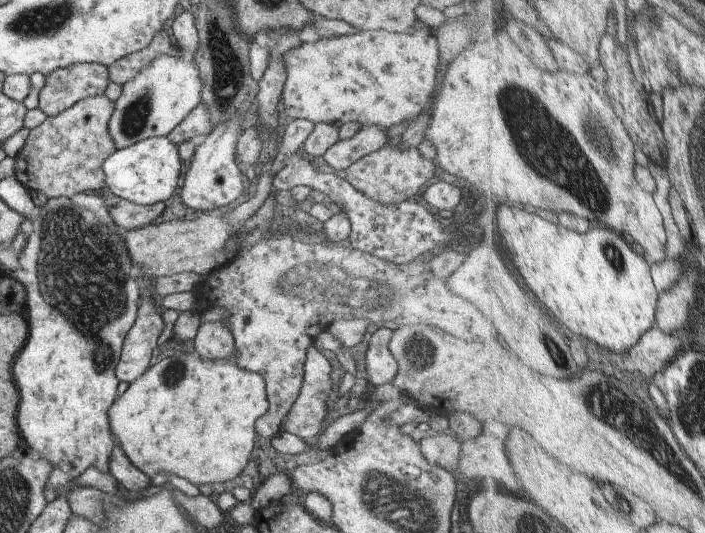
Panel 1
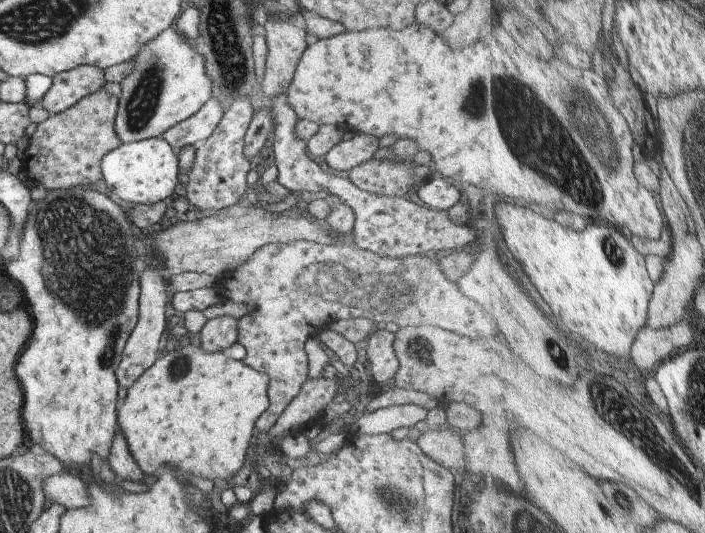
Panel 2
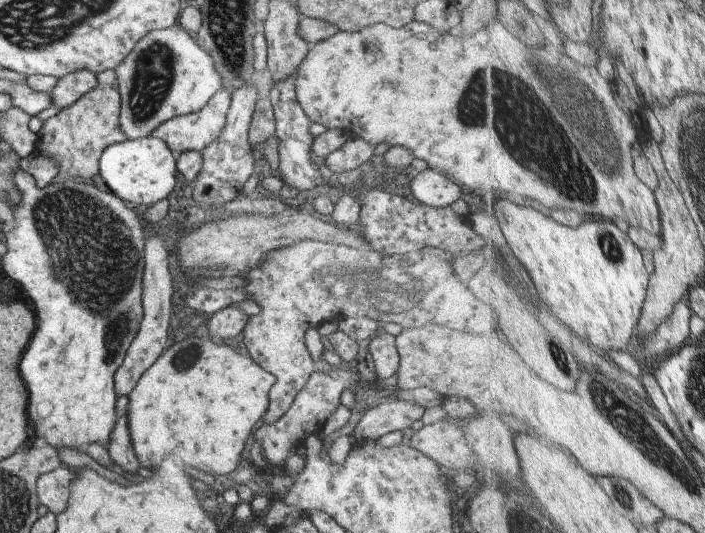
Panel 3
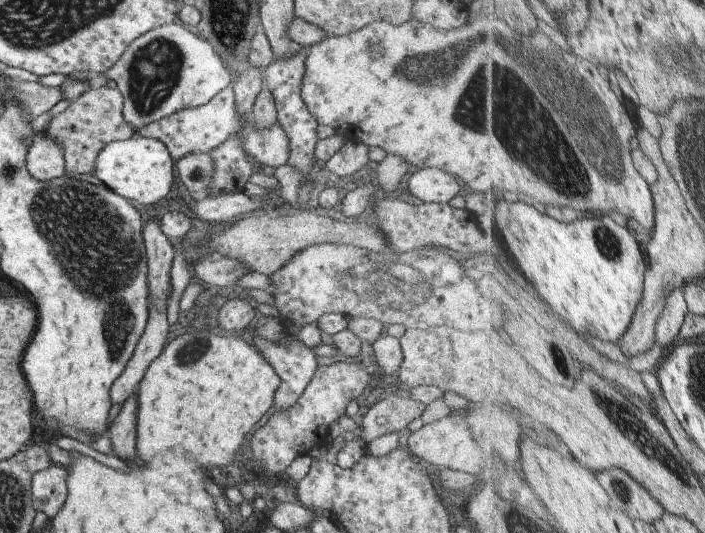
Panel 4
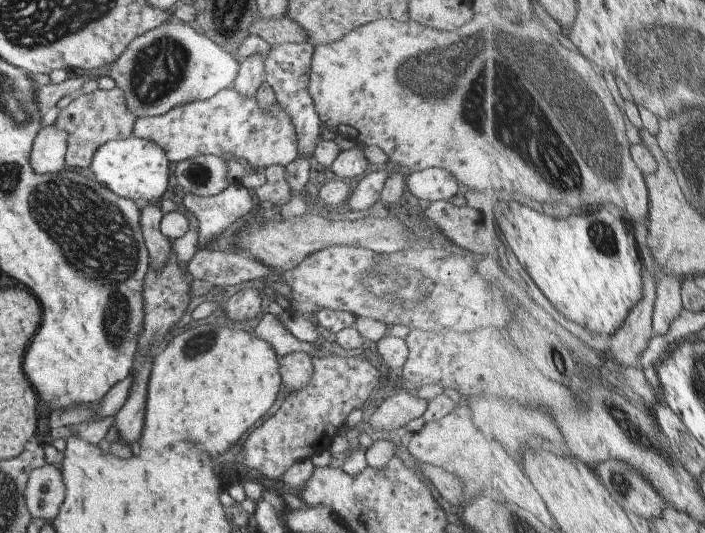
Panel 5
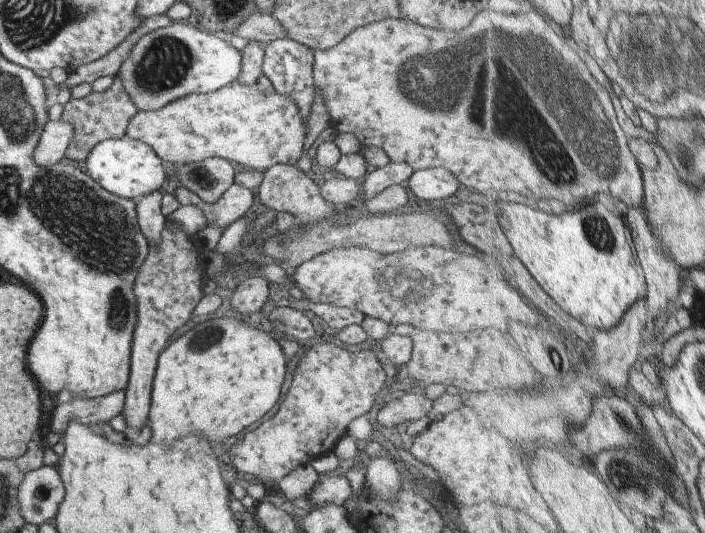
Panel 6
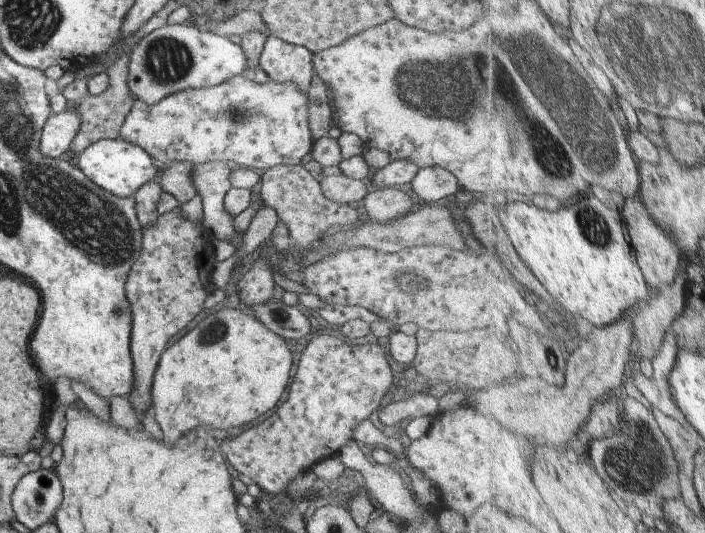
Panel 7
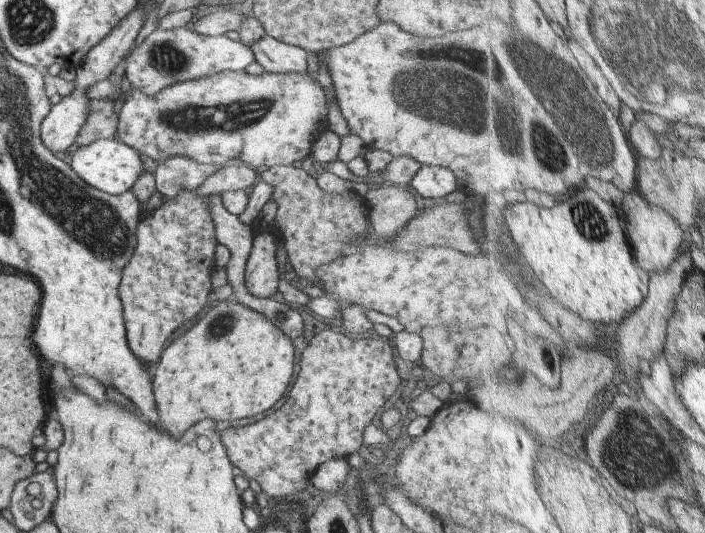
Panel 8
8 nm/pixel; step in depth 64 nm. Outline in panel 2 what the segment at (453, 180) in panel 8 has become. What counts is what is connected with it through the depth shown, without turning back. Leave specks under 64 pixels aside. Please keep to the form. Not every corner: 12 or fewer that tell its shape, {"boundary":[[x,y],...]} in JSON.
{"boundary":[[442,178],[421,182],[424,204],[448,211],[461,199],[459,188]]}

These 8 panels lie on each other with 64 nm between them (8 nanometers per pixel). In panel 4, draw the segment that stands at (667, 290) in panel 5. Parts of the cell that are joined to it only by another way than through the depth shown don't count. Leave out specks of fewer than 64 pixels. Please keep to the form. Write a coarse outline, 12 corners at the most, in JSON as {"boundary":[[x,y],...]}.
{"boundary":[[676,289],[657,326],[657,344],[674,345],[689,309],[685,289]]}

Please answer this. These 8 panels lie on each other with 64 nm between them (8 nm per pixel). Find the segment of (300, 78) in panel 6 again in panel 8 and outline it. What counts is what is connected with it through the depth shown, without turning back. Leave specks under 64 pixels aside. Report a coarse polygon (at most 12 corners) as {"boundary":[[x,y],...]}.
{"boundary":[[263,36],[250,46],[267,72],[306,72],[309,52]]}

